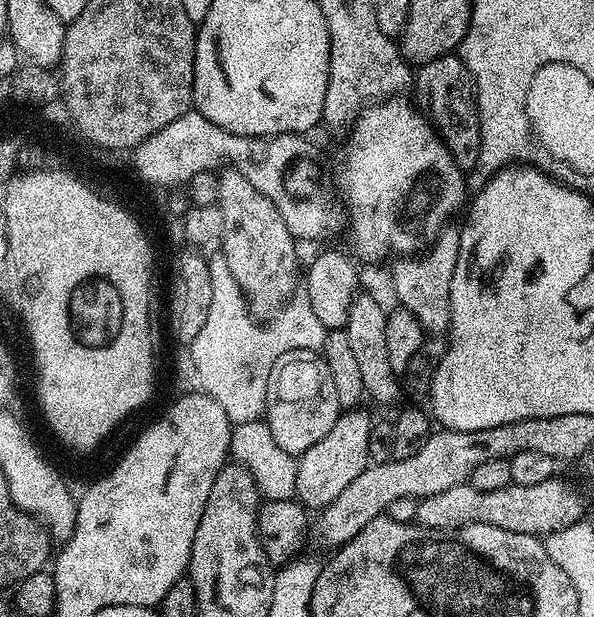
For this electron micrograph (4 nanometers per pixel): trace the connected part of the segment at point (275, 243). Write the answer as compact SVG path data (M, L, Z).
M223 169L218 172L220 183L220 195L218 207L221 209L221 225L225 228L225 237L223 238L223 249L221 258L229 265L229 273L237 281L241 293L247 299L247 307L252 315L259 321L270 321L295 298L297 288L301 283L301 263L299 267L299 255L295 252L297 240L295 236L289 233L289 225L285 225L277 205L265 197L265 193L260 193L249 185L241 173L230 169Z

